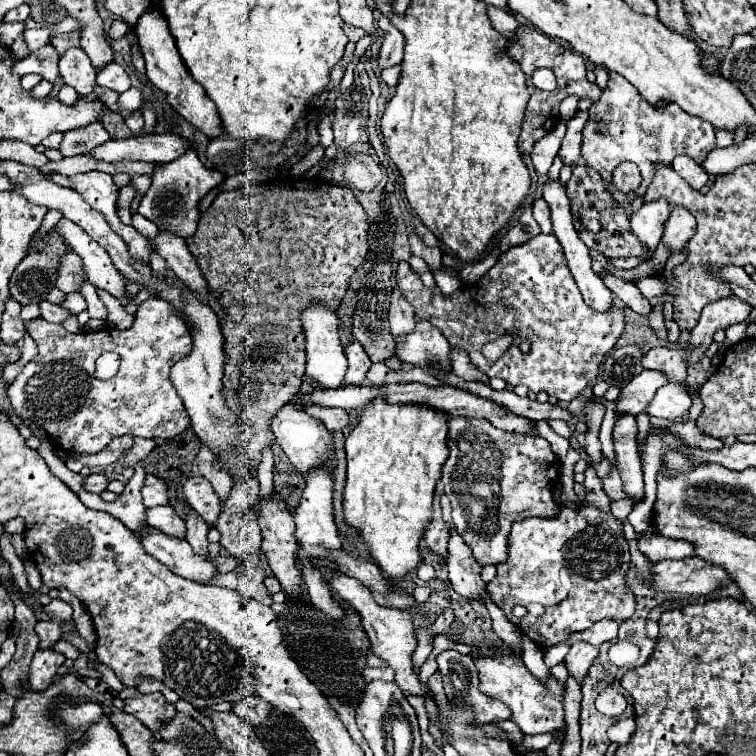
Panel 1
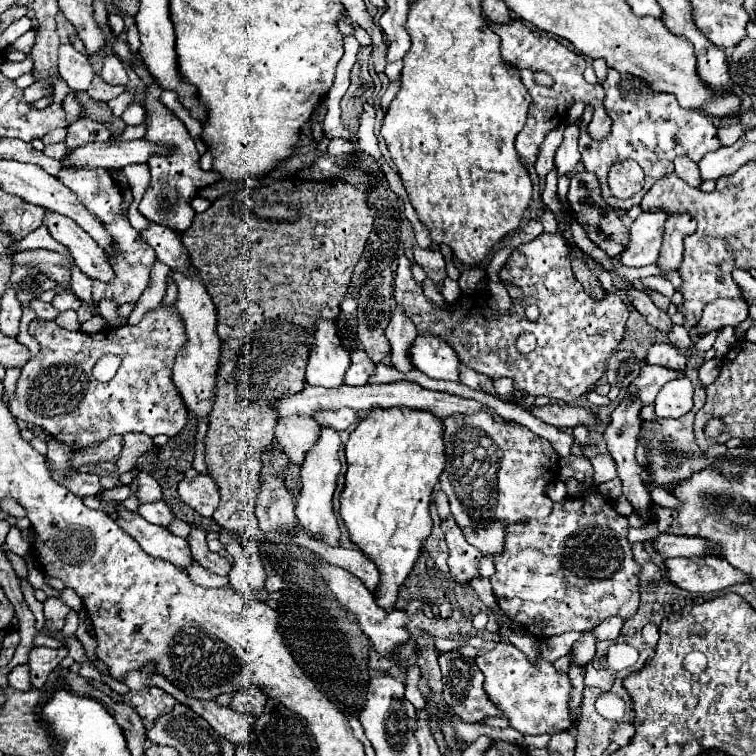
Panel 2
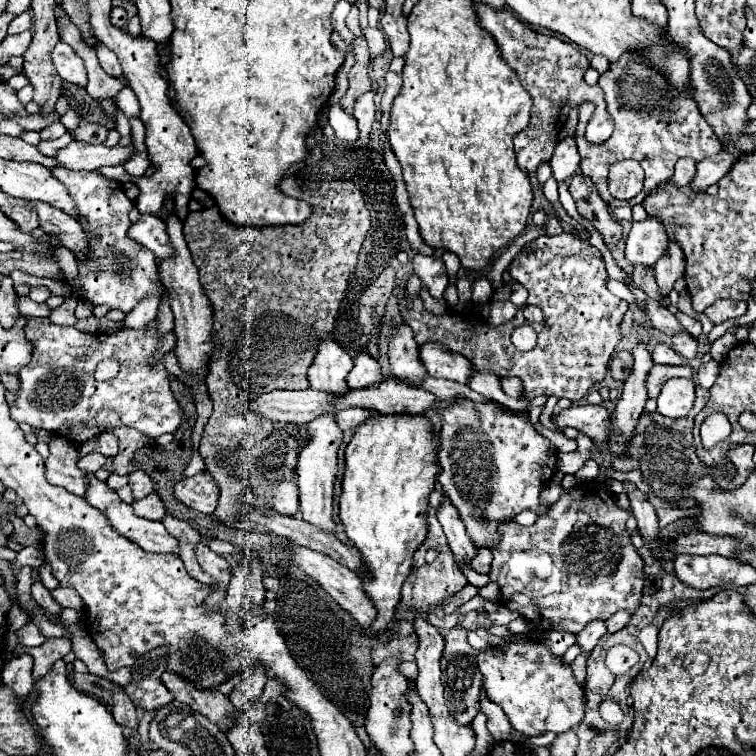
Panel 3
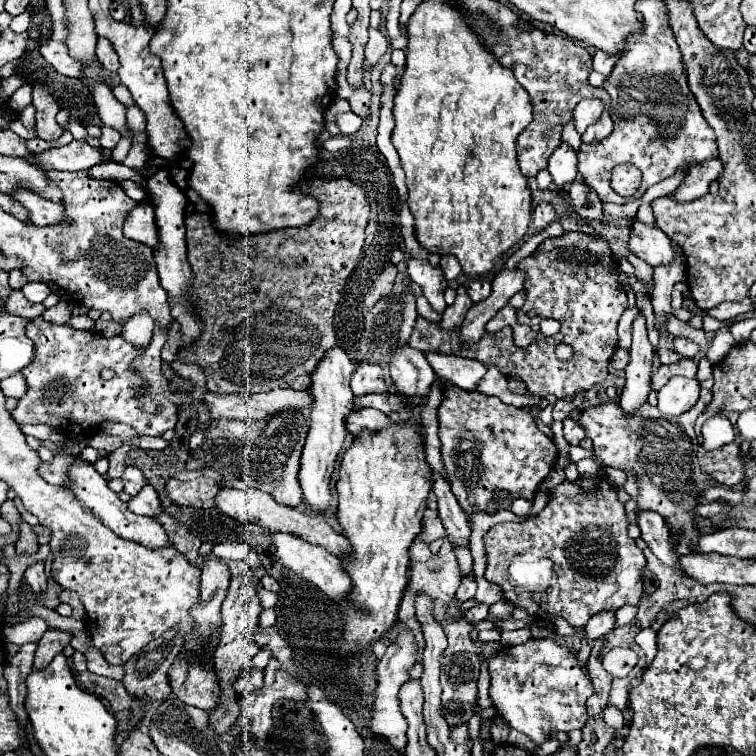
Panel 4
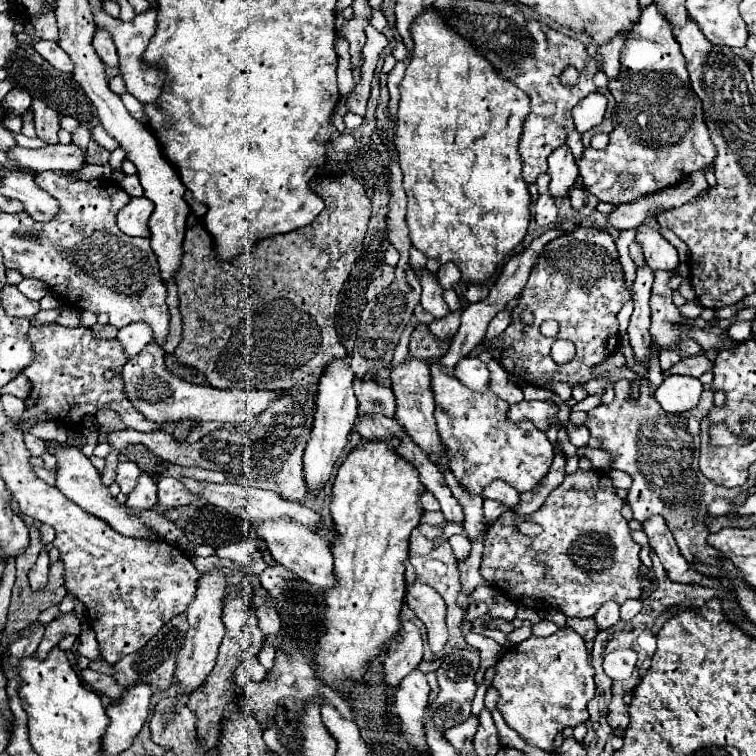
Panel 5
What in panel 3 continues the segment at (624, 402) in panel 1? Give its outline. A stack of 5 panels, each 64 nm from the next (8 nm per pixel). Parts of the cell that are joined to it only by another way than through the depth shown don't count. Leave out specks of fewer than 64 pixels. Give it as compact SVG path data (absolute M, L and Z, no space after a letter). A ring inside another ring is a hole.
M654 364L652 372L648 374L648 396L656 398L660 388L664 386L664 382L670 378L692 378L692 376L694 376L694 370L688 364L682 364L682 366Z

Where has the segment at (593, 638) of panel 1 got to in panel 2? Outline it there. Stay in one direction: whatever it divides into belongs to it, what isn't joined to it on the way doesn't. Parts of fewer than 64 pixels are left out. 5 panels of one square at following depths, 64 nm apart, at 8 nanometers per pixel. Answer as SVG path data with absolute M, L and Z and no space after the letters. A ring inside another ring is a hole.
M612 616L612 618L604 620L600 626L596 626L596 640L614 640L614 638L618 638L622 626L624 626L624 618Z

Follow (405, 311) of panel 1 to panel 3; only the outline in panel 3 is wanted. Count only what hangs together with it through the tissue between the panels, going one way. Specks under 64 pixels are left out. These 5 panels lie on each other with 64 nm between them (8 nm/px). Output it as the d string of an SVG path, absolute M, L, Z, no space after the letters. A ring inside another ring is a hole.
M400 322L388 348L392 376L408 386L420 388L428 378L428 370L420 360L418 344L412 338L412 328L406 322Z

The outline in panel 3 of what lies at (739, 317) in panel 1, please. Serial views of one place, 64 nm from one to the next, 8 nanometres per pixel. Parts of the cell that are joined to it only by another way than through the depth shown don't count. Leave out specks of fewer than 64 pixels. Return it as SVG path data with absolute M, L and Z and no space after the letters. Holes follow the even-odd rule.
M718 300L716 304L712 304L708 310L704 310L704 314L714 322L720 324L728 318L736 318L746 314L748 304L746 302L734 302L734 300Z

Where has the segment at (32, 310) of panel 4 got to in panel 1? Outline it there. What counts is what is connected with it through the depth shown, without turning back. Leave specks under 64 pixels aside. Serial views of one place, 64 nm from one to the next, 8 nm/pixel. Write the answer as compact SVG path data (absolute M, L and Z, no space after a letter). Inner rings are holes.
M40 302L40 314L42 314L42 318L44 320L48 320L48 322L56 322L56 324L60 324L70 312L66 312L64 308L60 308L58 304L50 304L50 302Z

